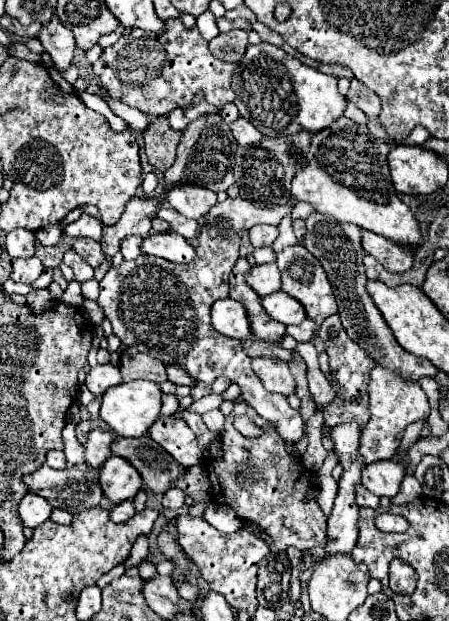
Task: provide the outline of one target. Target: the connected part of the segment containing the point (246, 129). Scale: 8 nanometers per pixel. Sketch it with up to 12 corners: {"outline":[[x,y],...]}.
{"outline":[[238,118],[230,130],[240,146],[256,144],[264,136],[248,120]]}

